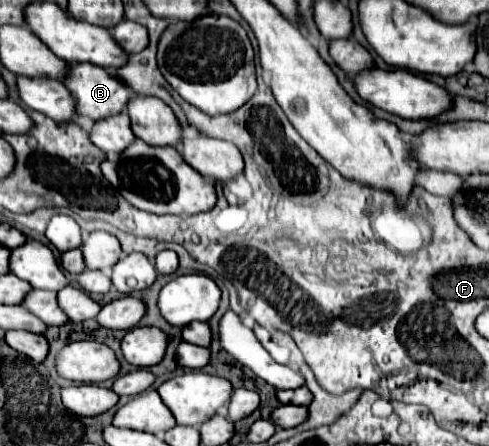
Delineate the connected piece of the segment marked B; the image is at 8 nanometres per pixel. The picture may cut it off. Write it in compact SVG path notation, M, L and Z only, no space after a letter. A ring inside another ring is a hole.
M90 63L72 65L64 85L74 93L78 113L96 121L122 113L134 95L116 75Z

